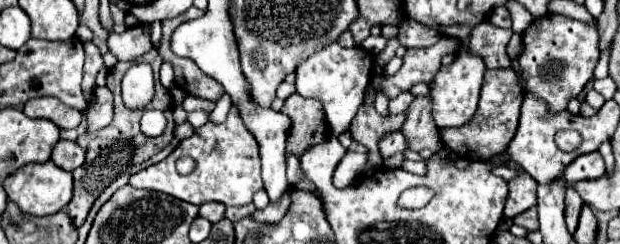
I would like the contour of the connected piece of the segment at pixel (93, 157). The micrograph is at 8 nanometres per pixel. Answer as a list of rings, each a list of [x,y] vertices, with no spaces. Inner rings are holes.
[[[156,48],[151,49],[151,59],[148,63],[152,66],[155,76],[155,96],[153,100],[145,106],[145,108],[139,108],[139,110],[131,110],[123,104],[123,98],[121,98],[121,78],[125,74],[125,70],[129,66],[133,66],[135,62],[117,62],[109,74],[107,74],[107,88],[113,92],[115,96],[115,114],[113,114],[113,122],[103,128],[103,130],[97,130],[95,134],[85,134],[85,136],[79,136],[77,138],[77,144],[81,144],[87,152],[87,158],[85,158],[85,164],[79,166],[77,170],[73,170],[73,198],[69,202],[69,216],[73,220],[75,226],[81,226],[87,218],[87,212],[89,208],[93,206],[93,202],[97,200],[97,196],[121,174],[125,172],[129,166],[137,166],[145,160],[149,160],[151,156],[155,156],[159,150],[163,150],[171,138],[173,138],[173,118],[171,118],[171,110],[173,110],[173,98],[169,94],[169,90],[159,82],[159,70],[163,60]],[[145,110],[163,110],[167,112],[167,130],[157,136],[157,138],[151,138],[151,136],[145,136],[139,128],[139,120],[143,116]]]

